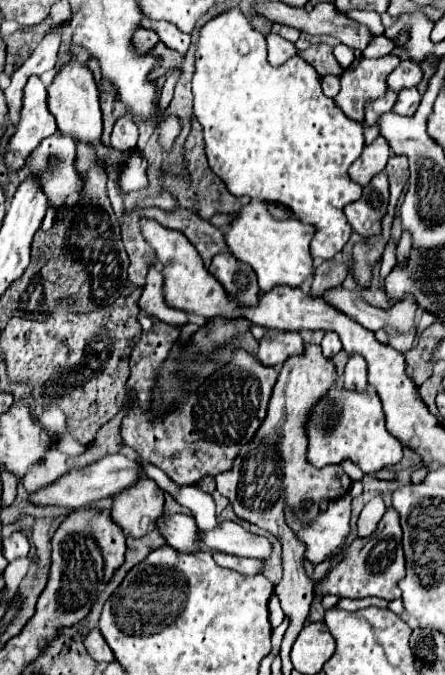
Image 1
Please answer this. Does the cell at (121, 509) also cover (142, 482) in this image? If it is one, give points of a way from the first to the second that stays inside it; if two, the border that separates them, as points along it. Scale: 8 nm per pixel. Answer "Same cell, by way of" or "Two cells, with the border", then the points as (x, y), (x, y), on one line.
Same cell, by way of (136, 497)

